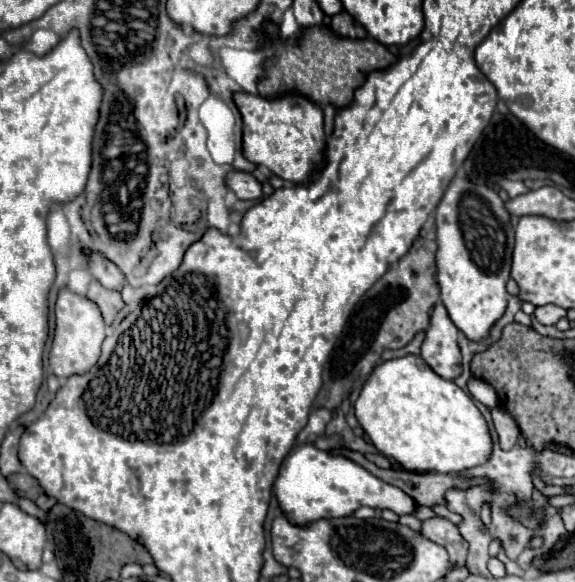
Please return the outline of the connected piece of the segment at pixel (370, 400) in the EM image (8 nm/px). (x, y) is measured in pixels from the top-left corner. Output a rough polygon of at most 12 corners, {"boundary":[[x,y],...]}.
{"boundary":[[420,356],[382,362],[356,418],[410,472],[484,464],[474,400]]}

